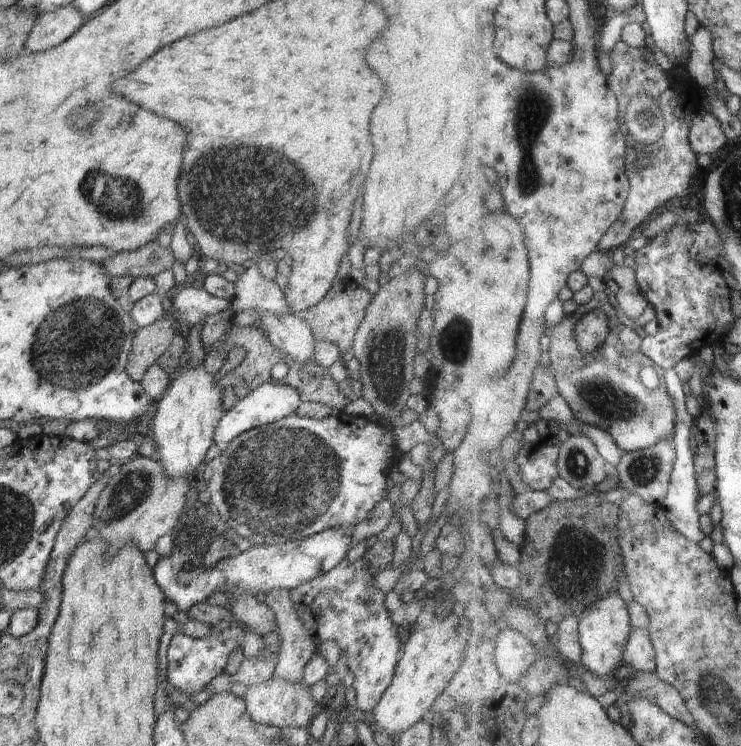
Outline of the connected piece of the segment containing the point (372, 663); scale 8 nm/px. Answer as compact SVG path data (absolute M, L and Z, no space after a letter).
M359 559L352 564L342 561L336 568L310 582L289 590L290 600L302 626L317 642L334 640L352 672L356 707L370 713L391 683L400 652L399 626L384 605L385 594L374 588L374 571Z

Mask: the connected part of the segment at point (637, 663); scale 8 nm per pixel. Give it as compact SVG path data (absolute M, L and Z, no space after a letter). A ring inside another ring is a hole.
M632 627L632 634L624 652L624 663L630 664L636 670L636 674L657 670L656 650L646 628Z

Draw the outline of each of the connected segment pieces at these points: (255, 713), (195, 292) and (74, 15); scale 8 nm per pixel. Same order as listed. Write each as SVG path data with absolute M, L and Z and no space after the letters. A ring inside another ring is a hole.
M274 675L262 684L248 685L247 687L243 701L250 718L258 724L280 727L281 729L284 727L308 728L318 712L318 706L312 698L310 688L304 684L303 680L292 684L292 682L286 682L286 680Z
M183 284L173 291L171 301L174 311L184 316L190 328L230 307L229 300L210 295L203 286L194 287L189 284Z
M70 4L54 8L52 12L40 14L28 40L24 52L44 52L68 40L86 21L78 8Z

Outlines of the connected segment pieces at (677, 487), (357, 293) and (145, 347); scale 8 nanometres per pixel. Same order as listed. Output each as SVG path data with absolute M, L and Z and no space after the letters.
M676 368L666 371L666 384L675 397L676 410L678 410L678 425L676 426L675 440L676 450L678 452L678 460L676 460L675 471L672 475L672 484L662 505L667 510L670 522L674 524L676 530L684 533L690 540L704 542L706 534L700 528L700 510L698 510L698 502L700 502L701 492L698 486L698 472L696 472L696 453L692 452L692 426L694 426L694 417L686 408L686 392L684 392L684 380L680 378L680 374L676 372Z
M346 276L343 279L335 279L332 288L316 306L308 308L306 312L297 312L295 316L307 322L317 342L326 340L326 342L336 344L342 355L353 350L354 334L356 334L372 299L373 294L370 291Z
M172 312L150 326L140 327L134 333L132 350L125 366L127 376L140 383L146 370L168 350L178 332L179 323Z

